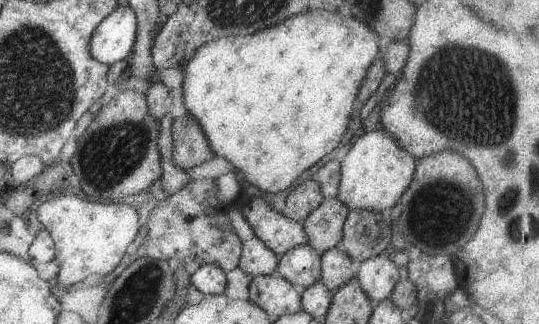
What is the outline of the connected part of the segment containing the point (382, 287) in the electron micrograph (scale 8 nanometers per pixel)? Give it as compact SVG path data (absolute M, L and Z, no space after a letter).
M382 254L363 260L357 268L354 278L374 304L389 296L401 271L385 254Z

